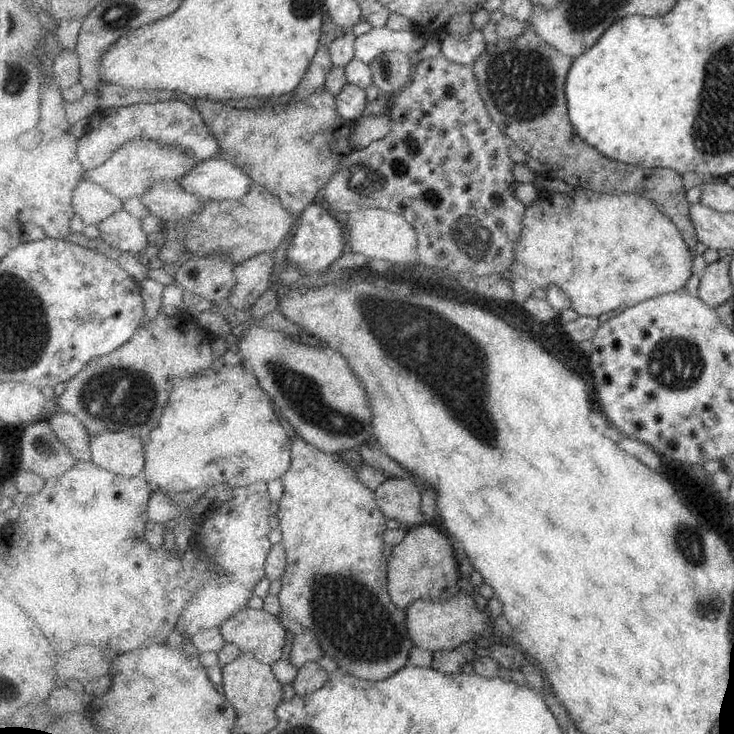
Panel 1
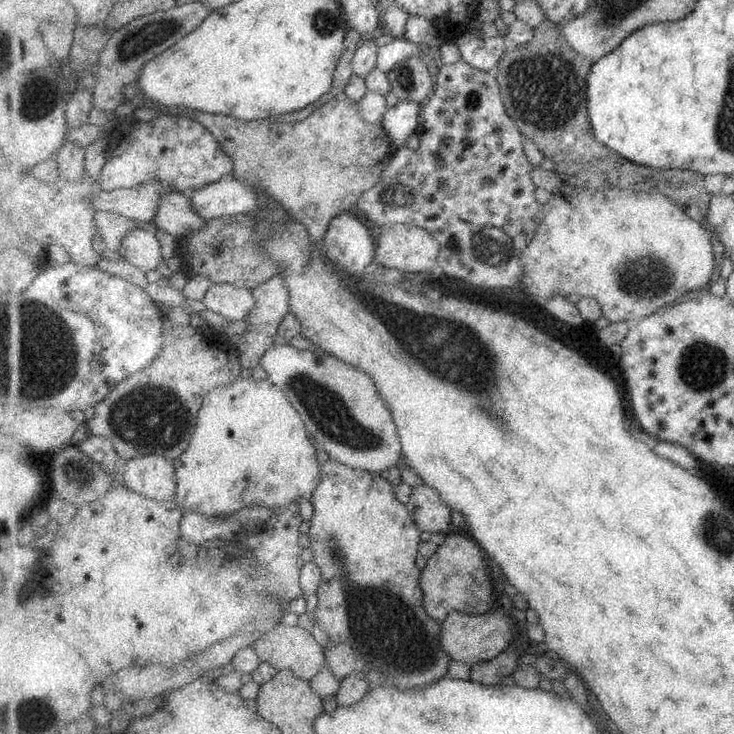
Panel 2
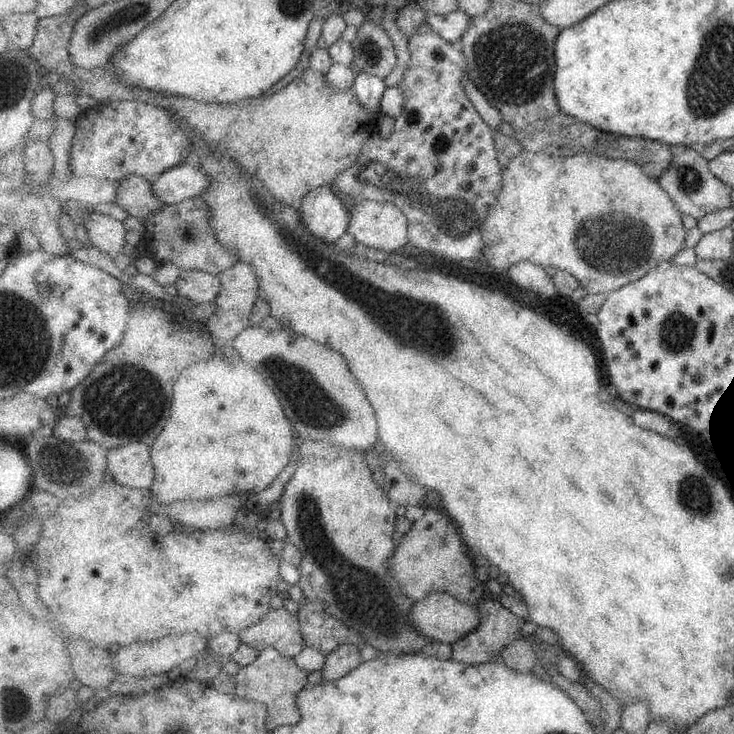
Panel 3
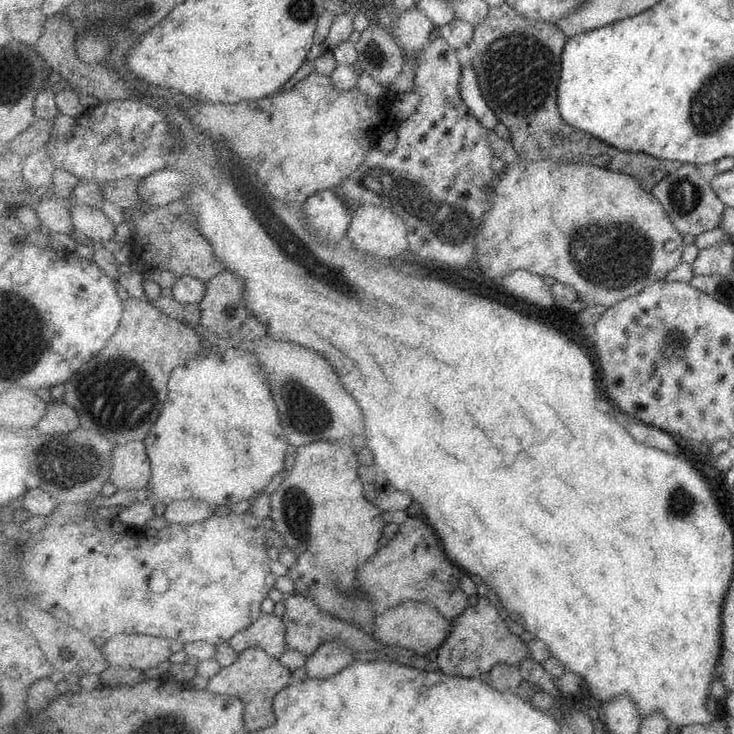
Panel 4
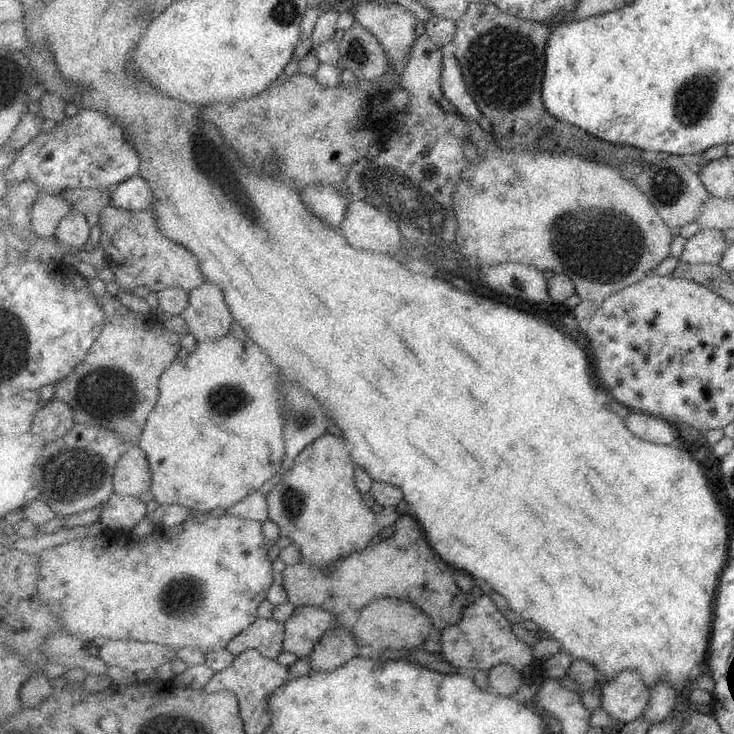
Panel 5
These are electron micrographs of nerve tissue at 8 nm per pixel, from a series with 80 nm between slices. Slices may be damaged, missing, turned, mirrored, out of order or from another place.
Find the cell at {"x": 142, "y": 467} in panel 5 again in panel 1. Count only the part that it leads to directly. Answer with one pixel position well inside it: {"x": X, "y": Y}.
{"x": 117, "y": 452}

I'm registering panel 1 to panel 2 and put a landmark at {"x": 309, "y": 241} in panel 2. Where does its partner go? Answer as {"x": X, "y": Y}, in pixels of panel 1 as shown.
{"x": 287, "y": 225}

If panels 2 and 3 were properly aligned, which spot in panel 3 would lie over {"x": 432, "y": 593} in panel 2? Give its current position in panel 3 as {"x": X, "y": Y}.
{"x": 412, "y": 569}

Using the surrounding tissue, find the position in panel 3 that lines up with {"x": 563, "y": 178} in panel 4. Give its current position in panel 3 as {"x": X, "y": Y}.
{"x": 564, "y": 166}

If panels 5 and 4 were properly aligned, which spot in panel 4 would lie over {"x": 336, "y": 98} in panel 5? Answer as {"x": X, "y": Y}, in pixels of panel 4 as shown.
{"x": 353, "y": 98}

